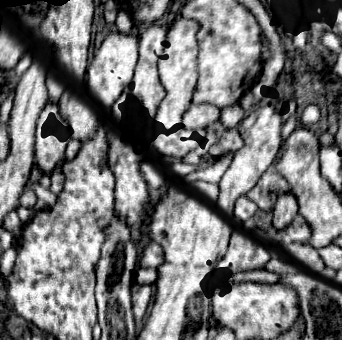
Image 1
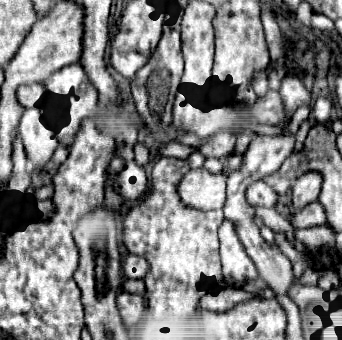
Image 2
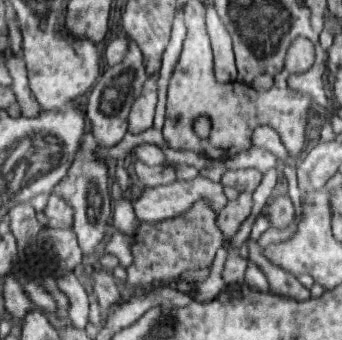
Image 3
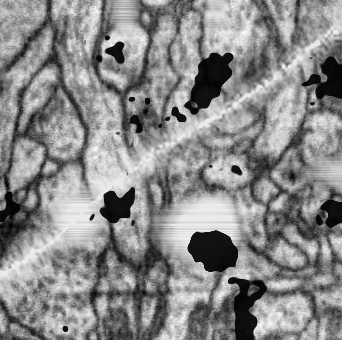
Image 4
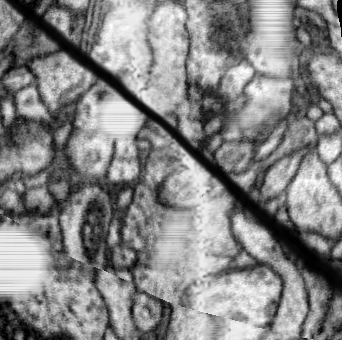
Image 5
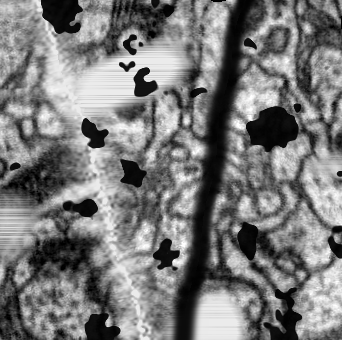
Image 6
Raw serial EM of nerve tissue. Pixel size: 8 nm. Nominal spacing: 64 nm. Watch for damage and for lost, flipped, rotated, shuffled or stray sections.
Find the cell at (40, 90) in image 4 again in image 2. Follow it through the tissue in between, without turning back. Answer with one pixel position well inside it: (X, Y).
(29, 95)

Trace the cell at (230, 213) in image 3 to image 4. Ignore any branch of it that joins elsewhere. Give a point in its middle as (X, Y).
(247, 267)

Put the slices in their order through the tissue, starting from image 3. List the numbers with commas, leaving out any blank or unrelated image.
3, 6, 5, 2, 1, 4

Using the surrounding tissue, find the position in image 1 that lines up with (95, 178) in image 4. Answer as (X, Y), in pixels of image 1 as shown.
(114, 159)

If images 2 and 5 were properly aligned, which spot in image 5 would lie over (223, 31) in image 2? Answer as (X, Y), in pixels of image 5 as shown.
(196, 36)

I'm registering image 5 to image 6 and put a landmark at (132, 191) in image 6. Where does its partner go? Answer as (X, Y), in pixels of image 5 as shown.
(102, 178)

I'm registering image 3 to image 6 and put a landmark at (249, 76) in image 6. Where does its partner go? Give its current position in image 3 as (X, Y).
(279, 91)

